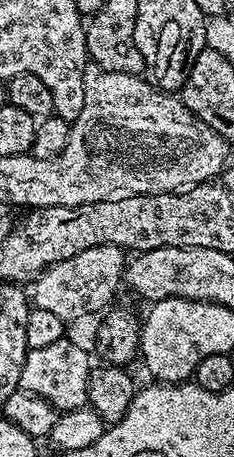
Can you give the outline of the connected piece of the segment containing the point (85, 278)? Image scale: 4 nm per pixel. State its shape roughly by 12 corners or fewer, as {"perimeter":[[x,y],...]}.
{"perimeter":[[122,247],[87,248],[31,284],[32,305],[100,315],[122,289]]}

